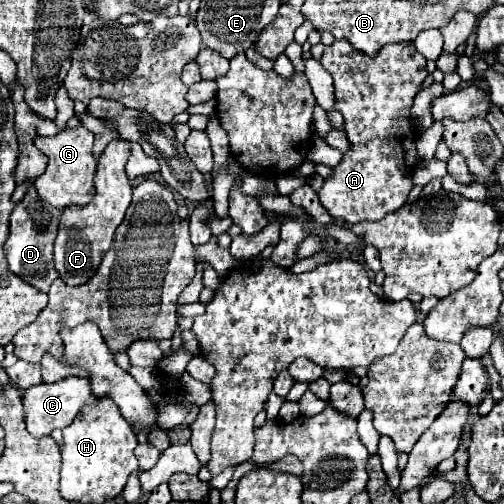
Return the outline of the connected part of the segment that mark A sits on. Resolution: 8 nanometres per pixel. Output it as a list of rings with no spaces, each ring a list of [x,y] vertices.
[[[336,39],[324,49],[320,59],[334,77],[336,109],[346,123],[346,137],[352,143],[350,155],[344,155],[334,175],[324,181],[318,197],[332,217],[344,217],[348,223],[382,221],[388,213],[400,209],[412,185],[412,171],[418,165],[410,125],[410,107],[426,79],[426,59],[418,55],[412,43],[384,45],[376,57],[362,55],[348,39]]]

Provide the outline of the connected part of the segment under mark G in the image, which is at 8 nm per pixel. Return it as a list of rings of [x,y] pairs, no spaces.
[[[84,127],[64,129],[54,137],[36,137],[36,147],[48,157],[46,171],[34,179],[38,197],[56,209],[68,205],[86,205],[94,197],[94,177],[96,177],[96,159],[92,155],[94,133]]]

